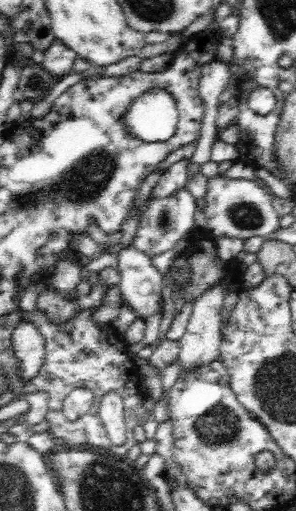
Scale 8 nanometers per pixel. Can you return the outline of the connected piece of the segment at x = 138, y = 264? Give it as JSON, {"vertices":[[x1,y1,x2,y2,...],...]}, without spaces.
{"vertices":[[133,244,117,252,121,274,119,284,122,300,143,321,163,310,161,297,162,275,151,263,152,257]]}

